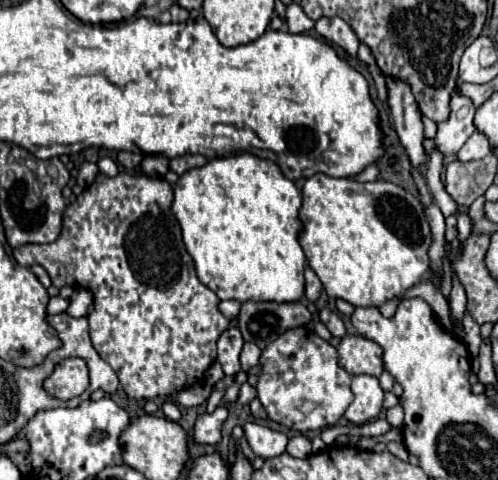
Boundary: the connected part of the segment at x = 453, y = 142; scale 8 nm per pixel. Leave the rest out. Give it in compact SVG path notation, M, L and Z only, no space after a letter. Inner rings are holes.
M455 93L451 97L451 113L447 121L437 123L437 135L433 139L425 137L425 155L429 157L433 151L439 151L441 155L455 155L475 131L473 115L475 105L467 97Z

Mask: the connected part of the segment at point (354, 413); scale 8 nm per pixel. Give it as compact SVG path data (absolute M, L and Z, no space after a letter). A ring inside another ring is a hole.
M355 375L353 383L351 383L351 391L355 397L345 411L345 417L355 425L373 421L383 407L383 389L381 389L377 377Z

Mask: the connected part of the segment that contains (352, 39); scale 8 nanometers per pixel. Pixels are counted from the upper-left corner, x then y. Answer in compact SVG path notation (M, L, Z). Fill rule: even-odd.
M323 17L323 19L317 21L315 29L317 29L319 35L323 35L331 43L339 45L349 57L357 57L359 39L343 19L339 19L339 17Z

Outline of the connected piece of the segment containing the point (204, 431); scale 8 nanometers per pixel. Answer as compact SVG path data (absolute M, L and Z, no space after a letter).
M217 407L211 415L199 413L197 423L195 423L195 439L219 443L221 441L221 423L225 419L227 419L227 409L223 409L223 407Z

